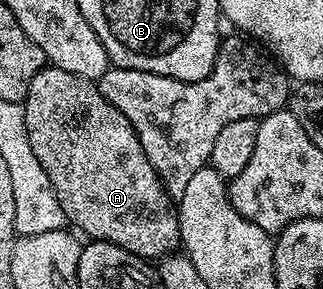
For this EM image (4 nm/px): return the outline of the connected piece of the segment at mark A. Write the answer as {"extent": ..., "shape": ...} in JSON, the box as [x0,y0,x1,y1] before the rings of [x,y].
{"extent":[22,66,181,262],"shape":[[[46,66],[34,74],[22,107],[30,146],[34,146],[42,170],[46,170],[46,178],[50,178],[54,186],[62,210],[88,238],[122,246],[122,250],[130,250],[130,254],[149,262],[171,256],[181,247],[180,218],[173,197],[168,195],[154,166],[150,166],[150,158],[146,158],[146,150],[142,150],[142,142],[138,142],[138,134],[134,126],[130,126],[126,114],[110,106],[93,81]]]}

